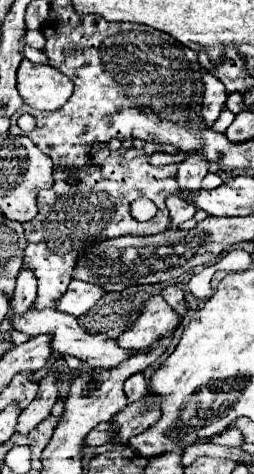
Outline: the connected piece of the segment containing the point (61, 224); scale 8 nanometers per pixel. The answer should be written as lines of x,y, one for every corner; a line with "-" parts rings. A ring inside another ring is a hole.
147,142
138,151
110,151
106,147
94,149
90,151
90,167
86,171
76,171
76,175
80,175
78,185
56,181
50,189
38,193
40,213
22,225
28,239
24,269
30,269
38,279
38,297
34,307
54,307
54,301
62,297
66,285
72,281
76,259
82,255
86,245
128,233
154,235
168,229
168,209
164,201
176,191
176,165
156,169
148,163
148,156
159,151
168,152
166,147
168,145
-
138,197
148,197
156,203
158,213
154,219
146,223
132,219
130,203

